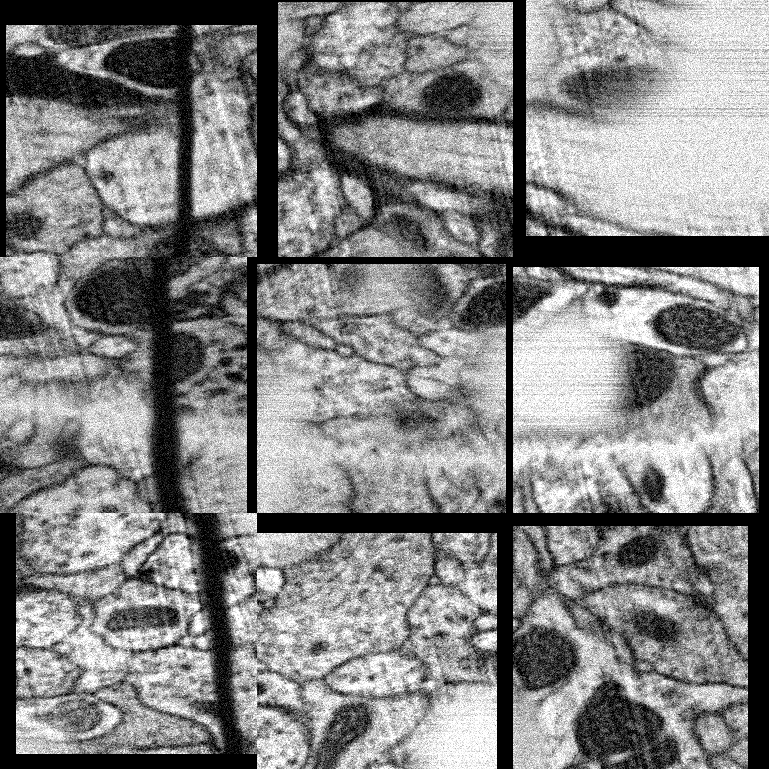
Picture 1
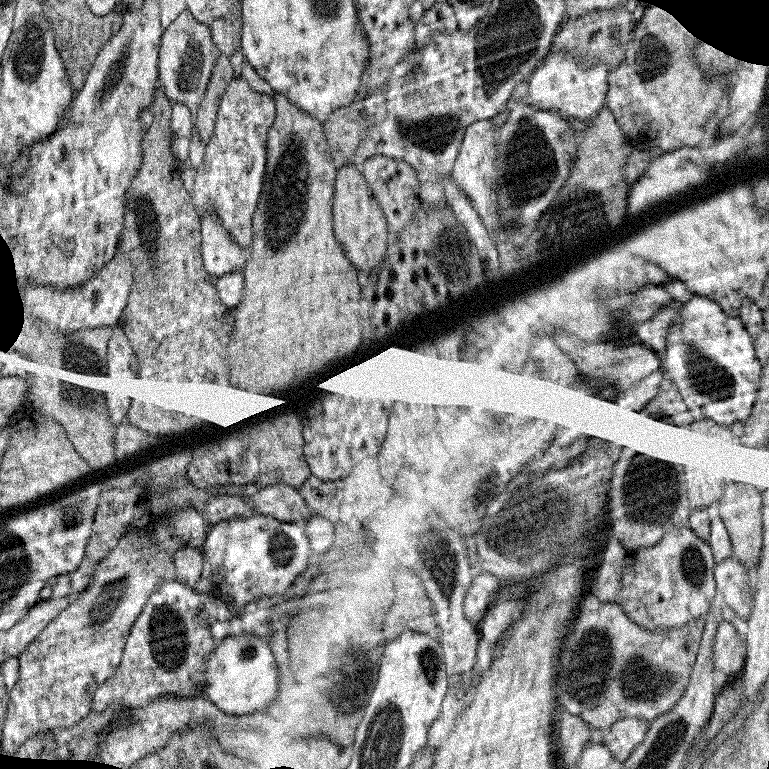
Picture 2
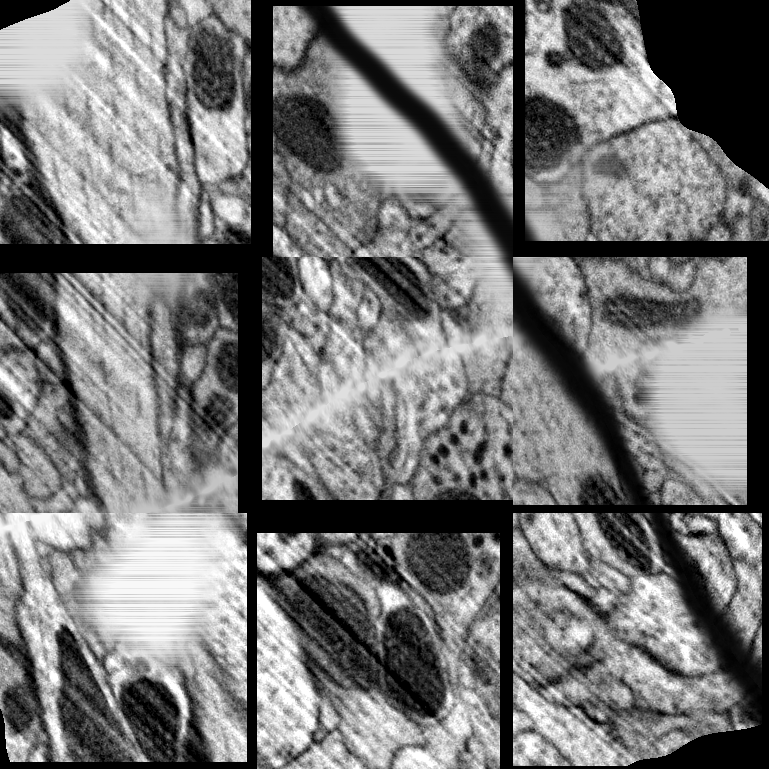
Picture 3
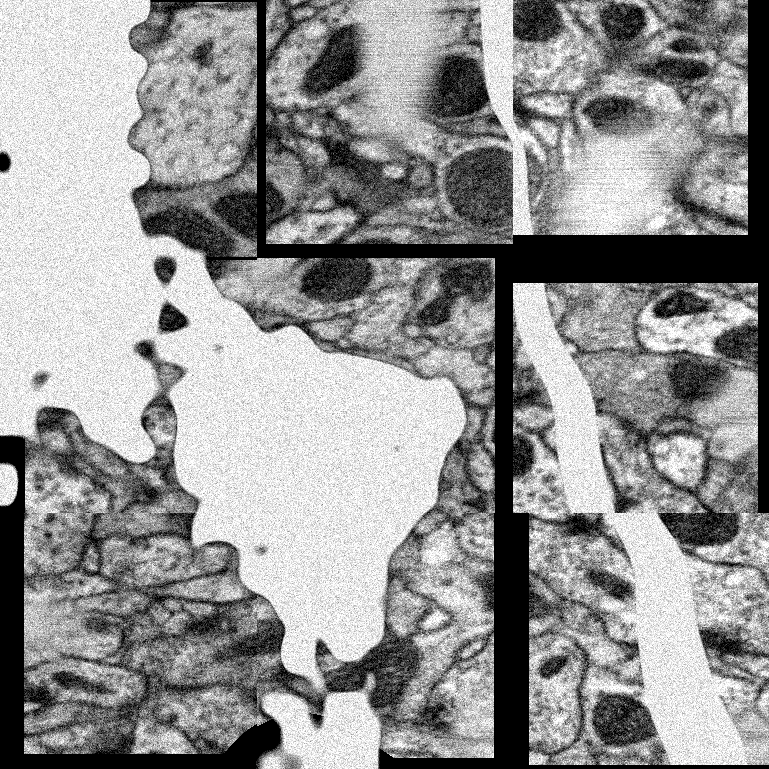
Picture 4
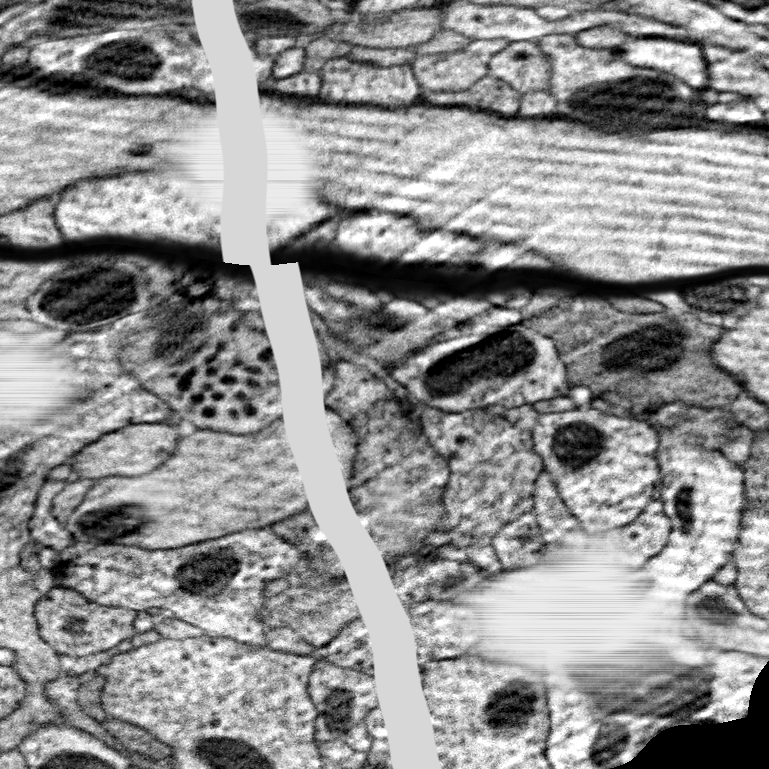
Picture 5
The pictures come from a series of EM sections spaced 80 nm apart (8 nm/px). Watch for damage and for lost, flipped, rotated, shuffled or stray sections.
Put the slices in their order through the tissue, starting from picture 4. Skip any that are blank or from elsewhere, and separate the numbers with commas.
4, 2, 1, 3, 5

